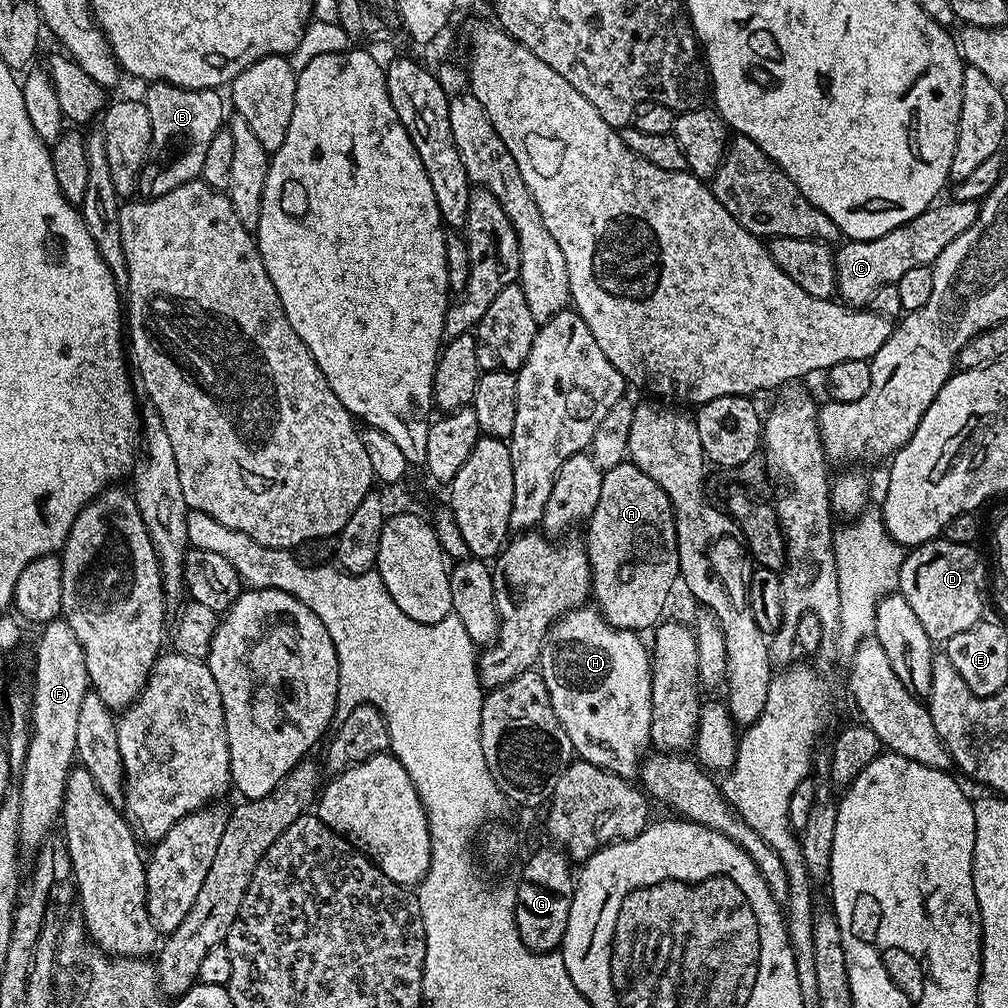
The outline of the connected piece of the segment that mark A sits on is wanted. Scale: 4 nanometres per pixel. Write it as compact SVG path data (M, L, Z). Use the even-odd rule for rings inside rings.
M625 462L607 469L602 478L602 494L598 494L598 506L586 521L588 540L586 551L592 571L591 599L603 614L604 620L615 628L631 628L643 633L643 628L655 629L665 615L664 607L672 596L672 587L680 580L680 559L676 545L676 514L672 510L672 500L638 466Z

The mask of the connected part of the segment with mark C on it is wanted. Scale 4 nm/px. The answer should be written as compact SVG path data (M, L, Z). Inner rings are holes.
M953 199L952 204L937 202L926 209L918 218L882 234L873 240L848 240L835 249L836 290L839 299L849 306L871 305L874 294L882 286L898 284L906 270L924 265L933 265L936 259L958 238L974 226L980 213L980 204L975 200Z

